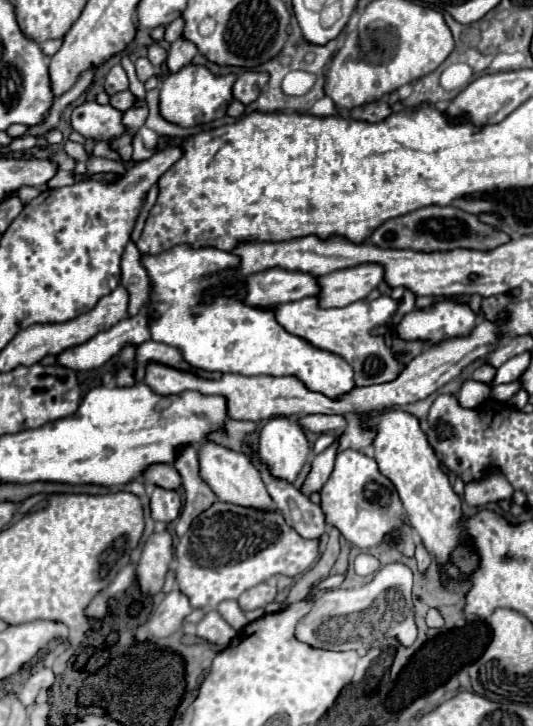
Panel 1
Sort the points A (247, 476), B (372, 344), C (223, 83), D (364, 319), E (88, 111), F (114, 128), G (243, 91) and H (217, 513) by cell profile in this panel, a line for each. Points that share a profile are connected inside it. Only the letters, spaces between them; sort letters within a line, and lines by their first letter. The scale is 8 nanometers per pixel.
A
B D
C
E F
G
H

